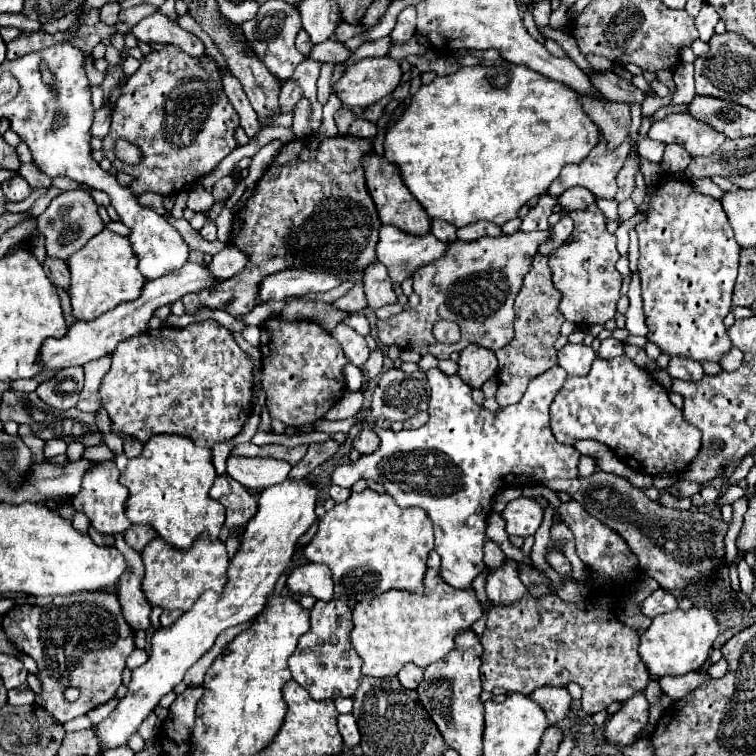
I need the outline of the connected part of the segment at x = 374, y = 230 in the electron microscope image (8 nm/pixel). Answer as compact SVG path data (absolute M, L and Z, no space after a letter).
M355 136L323 140L317 152L309 150L307 138L285 144L257 182L253 198L235 214L235 236L230 242L243 254L249 254L249 264L219 286L187 294L183 298L185 310L193 314L199 306L209 306L239 316L253 310L261 276L285 268L341 274L373 264L377 260L375 246L381 220L367 192L361 166L361 158L369 152L371 140Z

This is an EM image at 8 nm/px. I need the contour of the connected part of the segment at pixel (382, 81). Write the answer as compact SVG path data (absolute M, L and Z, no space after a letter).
M363 58L345 68L345 74L333 84L333 92L345 106L371 106L391 94L401 80L399 62L383 58Z

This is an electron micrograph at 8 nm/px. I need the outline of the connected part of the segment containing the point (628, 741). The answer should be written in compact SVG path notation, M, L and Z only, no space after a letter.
M635 694L623 702L621 710L613 714L605 724L605 742L611 746L631 746L641 738L649 720L649 704L643 694Z

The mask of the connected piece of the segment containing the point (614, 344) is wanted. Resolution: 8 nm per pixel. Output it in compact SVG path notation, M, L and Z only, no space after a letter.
M607 338L601 342L601 348L597 352L599 358L617 358L617 356L623 356L623 342L619 342L617 338Z

